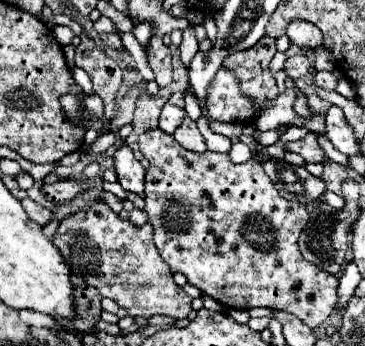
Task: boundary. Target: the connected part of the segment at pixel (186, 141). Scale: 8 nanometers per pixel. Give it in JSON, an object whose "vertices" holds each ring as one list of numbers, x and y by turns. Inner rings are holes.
{"vertices":[[185,115,183,119,183,125,179,125,179,129,175,129,173,137,177,139,177,143,185,149,191,149,191,151,197,151,197,153,203,153,207,147,205,147,205,141,195,125,195,121,191,121,189,115]]}

